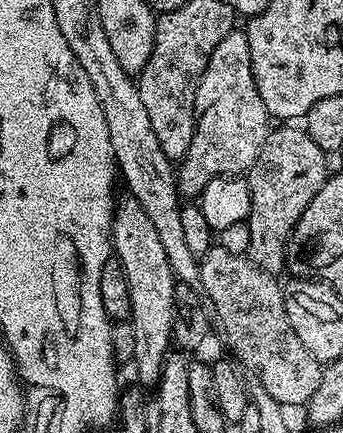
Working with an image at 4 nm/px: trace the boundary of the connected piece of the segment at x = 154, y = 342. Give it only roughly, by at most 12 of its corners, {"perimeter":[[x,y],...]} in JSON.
{"perimeter":[[117,198],[137,384],[157,385],[172,349],[172,263],[144,207]]}

